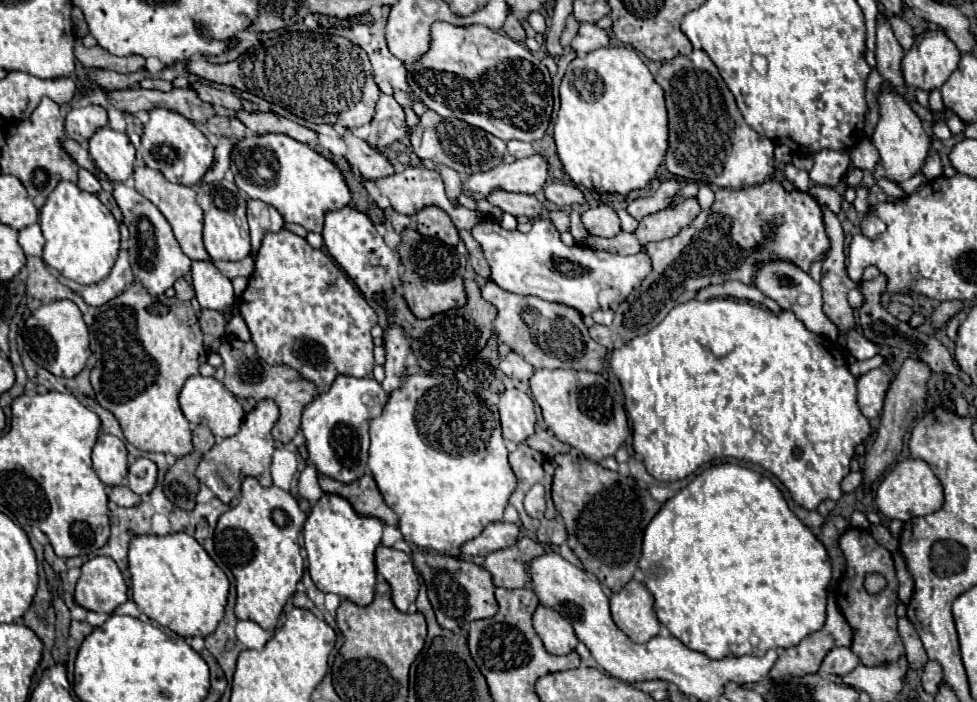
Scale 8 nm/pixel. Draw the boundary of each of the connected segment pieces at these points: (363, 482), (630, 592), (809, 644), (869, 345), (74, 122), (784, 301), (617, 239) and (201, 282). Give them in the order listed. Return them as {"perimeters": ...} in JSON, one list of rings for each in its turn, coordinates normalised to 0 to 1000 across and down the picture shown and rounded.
{"perimeters":[[[[325,672],[325,687],[332,701],[346,704],[346,707],[352,707],[354,712],[358,712],[358,718],[362,721],[362,726],[366,732],[383,735],[383,738],[391,741],[393,746],[407,749],[407,735],[395,721],[381,675],[373,675],[373,681],[352,689],[352,687],[340,687],[340,681],[332,681],[332,675]]],[[[645,826],[635,843],[624,849],[624,869],[631,892],[647,915],[663,915],[676,900],[669,872],[669,852],[657,829]]],[[[854,849],[847,852],[847,880],[845,880],[845,889],[841,897],[825,906],[819,917],[811,920],[811,923],[805,923],[798,929],[798,937],[794,943],[794,949],[790,952],[788,963],[792,969],[800,969],[802,963],[823,963],[823,960],[833,960],[837,957],[843,934],[852,926],[852,923],[858,923],[858,920],[870,920],[872,917],[872,895],[868,892],[866,880],[860,875],[860,866],[856,863],[856,855]]],[[[872,470],[868,476],[868,499],[876,513],[888,513],[901,501],[901,493],[897,493],[897,487],[888,487],[888,481],[878,470]]],[[[90,148],[90,151],[82,151],[82,154],[74,154],[68,165],[68,194],[78,199],[78,202],[86,202],[92,199],[92,194],[111,177],[111,165],[108,157],[100,148]]],[[[784,370],[784,373],[776,373],[776,387],[774,387],[772,407],[778,410],[790,427],[794,427],[800,442],[813,444],[825,462],[825,467],[831,470],[833,476],[839,476],[839,479],[845,479],[845,481],[856,481],[858,479],[858,467],[843,447],[843,439],[841,439],[843,436],[843,425],[841,425],[839,405],[835,405],[829,396],[829,390],[821,387],[813,376],[809,376],[805,370]]],[[[635,330],[626,339],[606,339],[604,345],[598,345],[606,353],[618,353],[618,356],[628,356],[628,359],[635,359],[635,362],[651,362],[657,356],[657,350],[653,348],[653,342],[643,333],[643,330]]],[[[199,370],[197,399],[201,413],[201,427],[205,430],[207,439],[227,444],[240,433],[240,410],[235,396],[231,396],[217,373]]]]}

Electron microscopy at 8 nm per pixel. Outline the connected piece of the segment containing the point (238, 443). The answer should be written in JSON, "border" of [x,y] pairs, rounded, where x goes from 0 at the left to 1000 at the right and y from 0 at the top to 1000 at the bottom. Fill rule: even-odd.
{"border":[[[266,570],[262,581],[252,590],[248,601],[248,613],[242,621],[221,630],[219,638],[209,647],[207,658],[201,667],[201,681],[207,689],[211,689],[229,718],[235,718],[235,712],[244,704],[250,681],[254,678],[262,681],[268,692],[278,692],[278,675],[276,675],[276,661],[280,647],[278,610],[285,601],[285,593],[287,593],[287,584],[282,573]]]}

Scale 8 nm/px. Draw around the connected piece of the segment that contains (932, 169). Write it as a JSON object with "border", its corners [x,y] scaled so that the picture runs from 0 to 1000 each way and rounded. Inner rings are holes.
{"border":[[[952,211],[950,222],[948,222],[948,231],[946,231],[946,239],[944,239],[944,248],[950,256],[954,256],[954,254],[962,251],[964,242],[966,242],[966,236],[964,236],[964,228],[962,228],[962,217],[956,214],[956,211]]]}

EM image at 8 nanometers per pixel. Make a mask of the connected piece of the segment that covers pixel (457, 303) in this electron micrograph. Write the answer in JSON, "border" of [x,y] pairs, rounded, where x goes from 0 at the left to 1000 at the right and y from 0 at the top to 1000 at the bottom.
{"border":[[[416,325],[411,330],[407,362],[414,376],[414,390],[411,390],[414,427],[418,430],[426,453],[436,456],[444,447],[456,444],[461,439],[471,439],[477,433],[477,413],[475,413],[477,365],[473,365],[465,350],[459,350],[446,339],[432,336],[424,325]]]}

